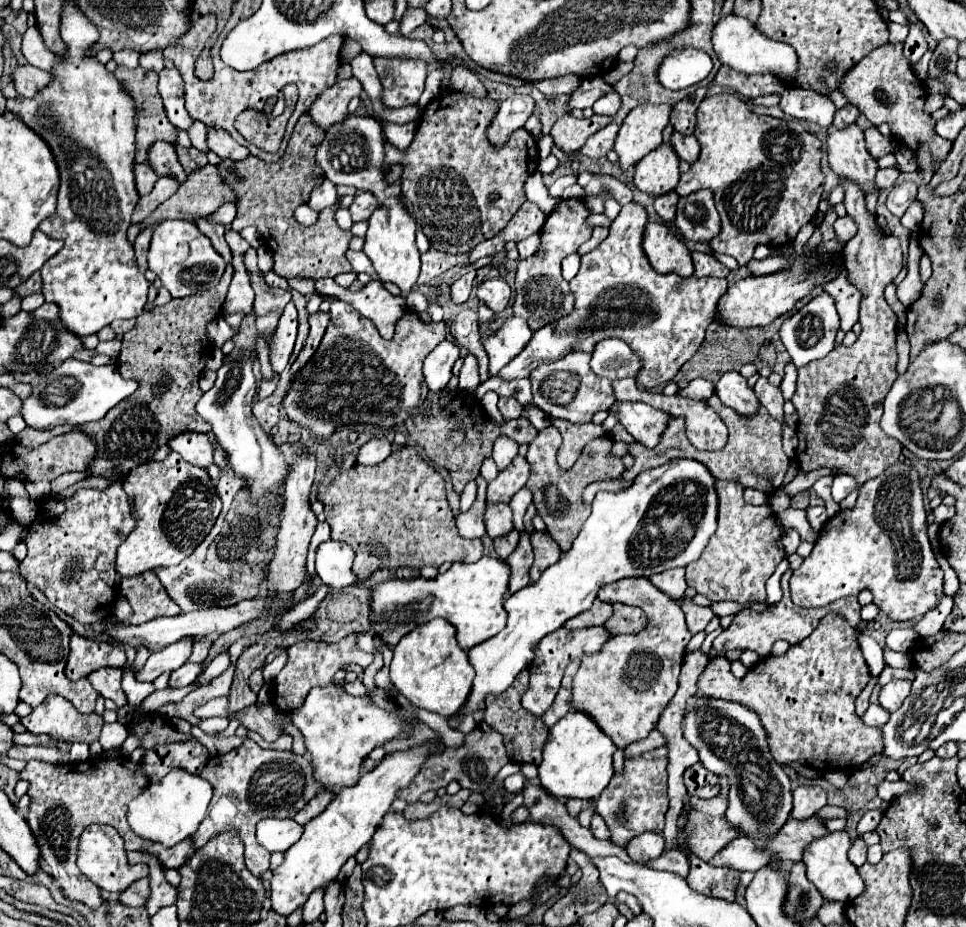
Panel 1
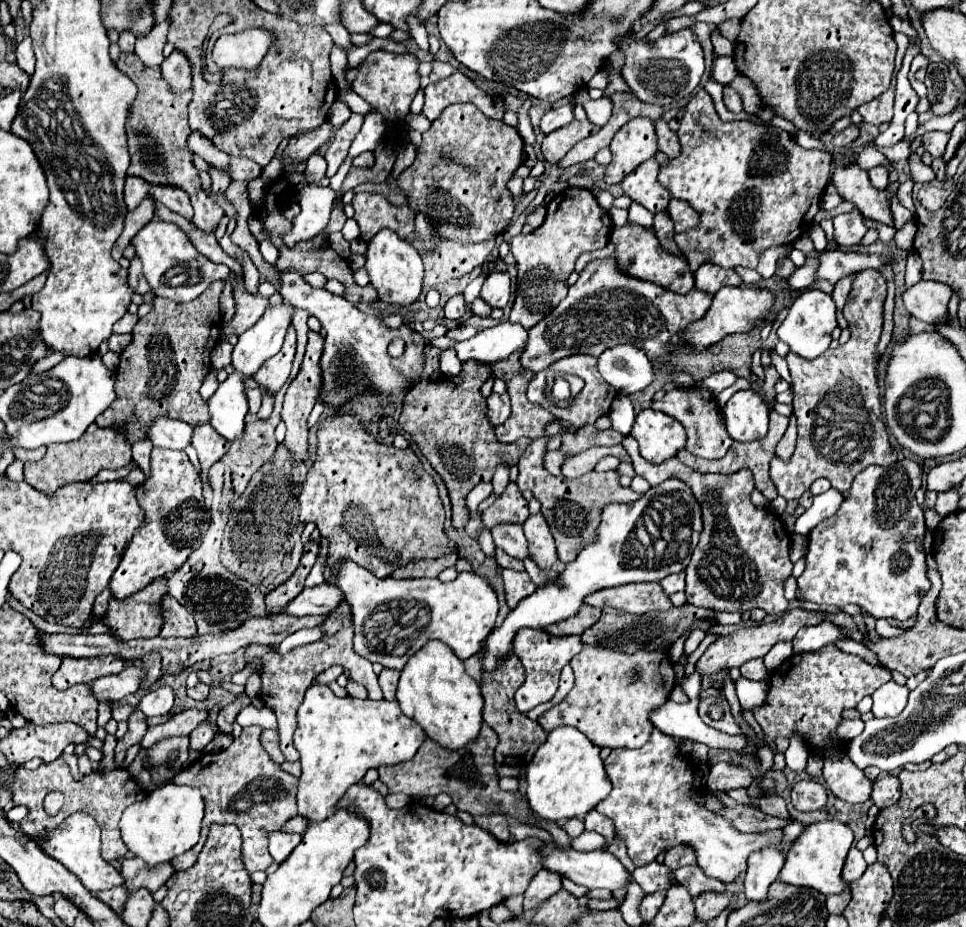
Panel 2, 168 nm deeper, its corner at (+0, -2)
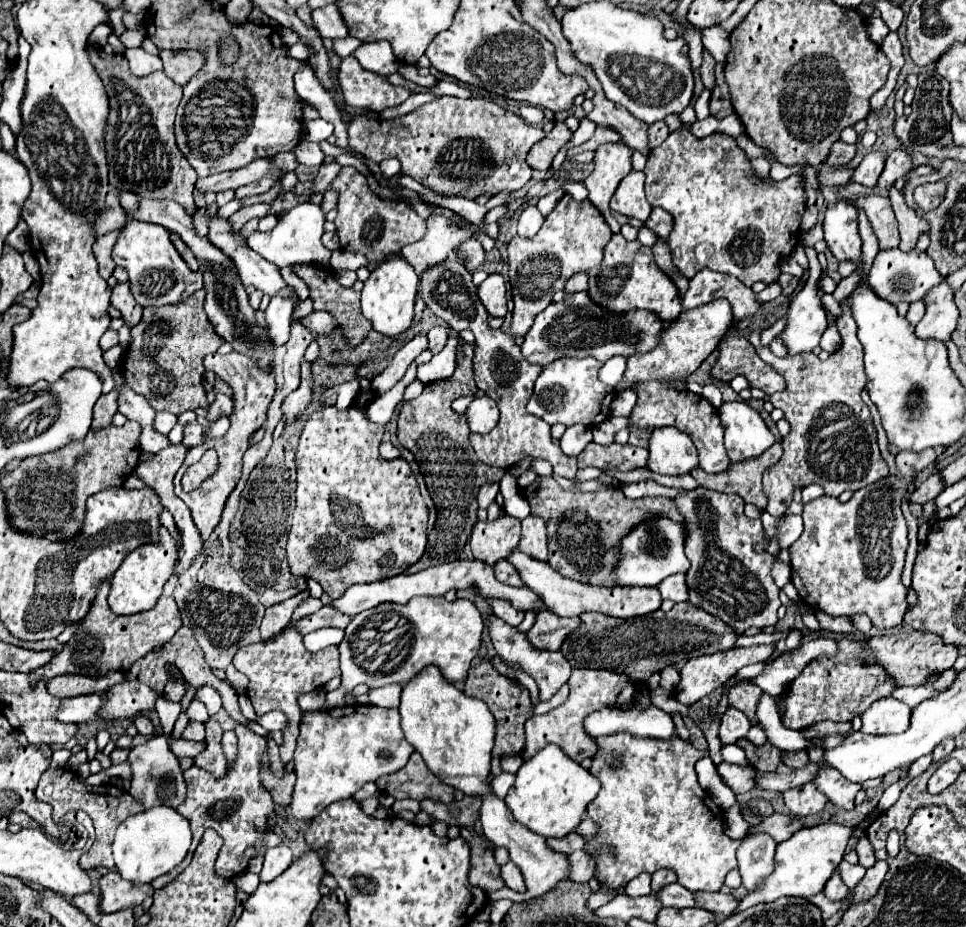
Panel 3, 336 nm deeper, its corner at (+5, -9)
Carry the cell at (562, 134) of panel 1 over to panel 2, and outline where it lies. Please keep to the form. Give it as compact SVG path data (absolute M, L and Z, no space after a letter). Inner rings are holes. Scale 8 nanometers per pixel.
M571 121L569 125L557 129L555 133L549 133L543 143L541 143L541 153L545 157L547 163L557 163L565 157L565 153L575 145L579 143L581 139L597 133L599 127L589 123L589 121Z

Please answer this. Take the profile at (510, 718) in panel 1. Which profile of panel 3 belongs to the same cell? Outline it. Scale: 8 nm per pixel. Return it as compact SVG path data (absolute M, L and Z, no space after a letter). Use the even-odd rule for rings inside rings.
M482 660L480 664L476 664L476 666L470 668L464 694L486 702L486 706L492 712L492 716L496 718L496 742L494 742L492 756L504 758L504 756L522 754L522 750L526 746L524 722L530 718L530 708L532 708L528 690L524 686L520 686L516 680L498 674L498 670L488 660Z

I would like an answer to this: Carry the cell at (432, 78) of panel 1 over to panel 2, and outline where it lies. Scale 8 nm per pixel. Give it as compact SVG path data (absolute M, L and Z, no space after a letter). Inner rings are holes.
M431 61L431 73L421 77L421 87L427 87L433 81L441 81L445 77L449 77L451 73L455 73L455 67L451 67L449 63L441 63L441 61Z

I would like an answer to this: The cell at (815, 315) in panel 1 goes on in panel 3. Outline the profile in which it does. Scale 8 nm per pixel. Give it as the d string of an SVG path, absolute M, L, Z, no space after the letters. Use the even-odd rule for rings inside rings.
M804 284L804 288L793 297L786 314L786 328L778 334L790 356L812 352L820 344L828 322L826 310L822 308L822 302L818 304L818 300L820 296L816 284Z

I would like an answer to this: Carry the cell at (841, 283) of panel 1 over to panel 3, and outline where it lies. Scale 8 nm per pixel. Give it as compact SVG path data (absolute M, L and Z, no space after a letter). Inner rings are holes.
M894 248L894 250L880 250L874 264L872 264L872 270L870 270L870 276L874 276L874 284L876 282L886 282L888 286L874 286L874 290L878 292L878 296L888 296L888 302L896 304L900 300L904 302L914 302L914 300L920 300L924 298L924 294L928 290L932 290L934 286L938 286L944 278L938 274L938 270L934 268L934 262L920 250L912 250L912 252L902 252L900 248Z

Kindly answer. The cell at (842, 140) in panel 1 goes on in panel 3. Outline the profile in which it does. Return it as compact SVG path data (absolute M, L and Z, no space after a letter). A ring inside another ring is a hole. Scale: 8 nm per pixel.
M868 194L868 196L858 196L850 200L850 204L854 204L858 210L862 210L868 216L870 226L876 238L880 240L880 248L886 250L886 248L898 246L900 242L898 222L896 222L896 216L888 198L878 196L878 194Z

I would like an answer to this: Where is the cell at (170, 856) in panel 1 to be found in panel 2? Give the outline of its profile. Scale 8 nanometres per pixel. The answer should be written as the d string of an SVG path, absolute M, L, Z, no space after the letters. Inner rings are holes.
M129 857L129 859L123 861L121 875L123 875L125 887L129 891L135 891L135 889L145 887L147 891L155 893L173 875L173 869L171 869L169 863L153 865L151 867L147 863L143 863L139 857Z

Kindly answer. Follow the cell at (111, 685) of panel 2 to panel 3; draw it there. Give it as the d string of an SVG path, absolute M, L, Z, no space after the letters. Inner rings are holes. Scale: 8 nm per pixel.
M86 694L86 696L74 696L70 700L62 700L62 706L58 710L58 720L62 722L88 722L94 720L104 704L102 694Z

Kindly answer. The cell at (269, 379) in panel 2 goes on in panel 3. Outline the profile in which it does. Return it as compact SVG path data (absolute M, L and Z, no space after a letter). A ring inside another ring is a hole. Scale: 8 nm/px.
M218 352L216 354L208 354L204 358L204 368L206 370L212 370L216 376L220 376L224 382L228 382L228 386L234 390L234 414L230 416L230 422L232 424L230 424L228 434L222 440L210 440L206 436L202 446L188 450L186 460L184 460L184 466L178 470L176 478L174 478L174 492L190 508L192 518L194 518L194 524L198 526L202 538L210 536L210 532L218 524L220 514L222 514L222 508L224 508L224 502L226 502L226 496L234 490L234 484L240 478L240 472L242 472L242 454L248 448L250 434L254 430L258 430L266 422L266 412L268 412L268 406L270 406L272 396L276 392L276 372L274 372L274 366L270 366L270 368L264 370L252 358L248 358L244 354L238 354L238 352L232 352L232 354L226 354L226 356L222 356ZM202 448L214 448L218 452L218 470L212 476L208 476L196 490L184 492L182 490L182 484L180 484L182 474L184 474L184 470L190 464L196 462L196 458L202 456Z

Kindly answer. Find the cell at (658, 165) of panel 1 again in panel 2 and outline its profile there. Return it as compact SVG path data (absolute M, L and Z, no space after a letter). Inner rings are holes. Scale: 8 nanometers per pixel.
M651 157L621 181L623 193L631 201L649 209L651 213L665 211L671 199L669 191L657 181L657 173L659 173L659 163L657 159Z

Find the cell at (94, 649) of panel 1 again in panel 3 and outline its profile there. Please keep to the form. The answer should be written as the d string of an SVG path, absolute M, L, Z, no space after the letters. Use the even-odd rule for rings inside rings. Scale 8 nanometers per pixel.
M108 672L102 678L94 676L80 676L80 674L64 674L56 676L48 682L48 692L56 698L70 698L70 696L80 696L80 694L102 694L104 690L112 688L114 684L122 682L124 674L122 672Z

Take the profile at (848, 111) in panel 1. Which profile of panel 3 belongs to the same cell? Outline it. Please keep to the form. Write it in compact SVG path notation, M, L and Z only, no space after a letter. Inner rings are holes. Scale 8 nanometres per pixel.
M838 140L830 148L830 154L826 158L826 164L832 166L832 168L844 166L844 164L848 164L854 158L854 152L856 152L856 144L846 144L846 142Z

